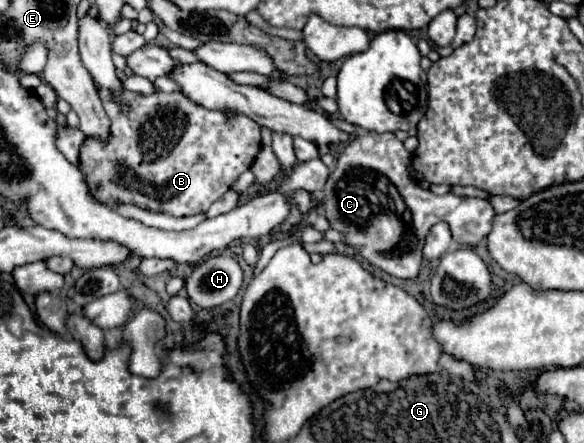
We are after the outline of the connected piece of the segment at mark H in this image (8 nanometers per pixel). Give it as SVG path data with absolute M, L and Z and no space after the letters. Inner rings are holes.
M212 255L194 265L186 277L186 295L190 303L202 309L214 309L232 301L242 287L242 269L236 259Z

